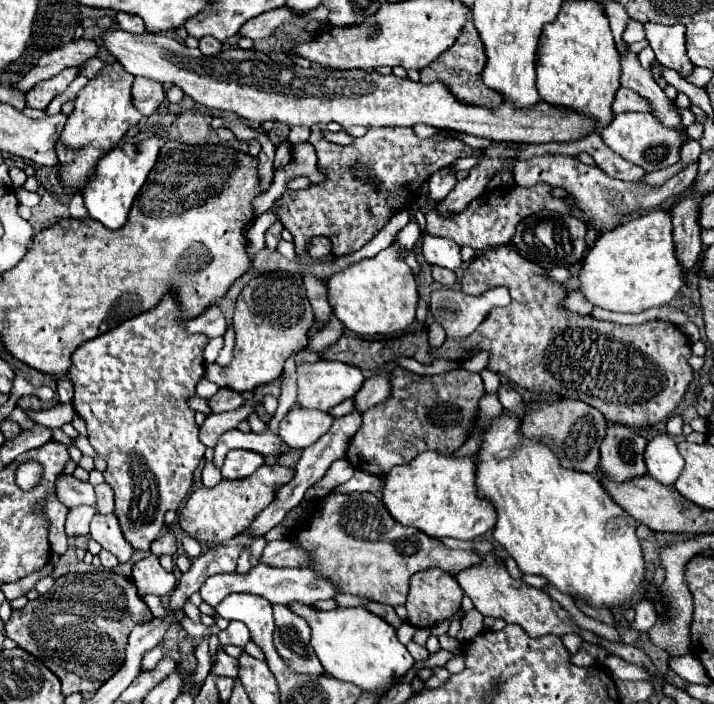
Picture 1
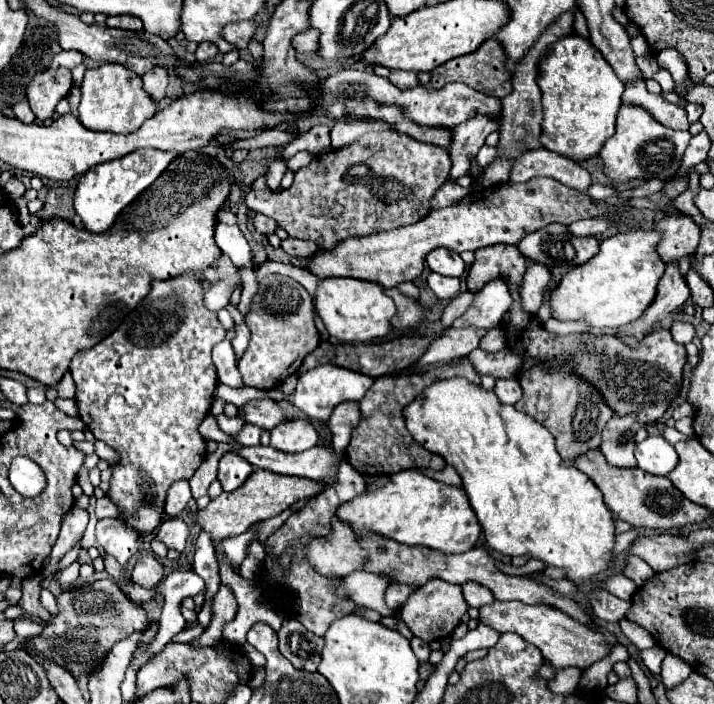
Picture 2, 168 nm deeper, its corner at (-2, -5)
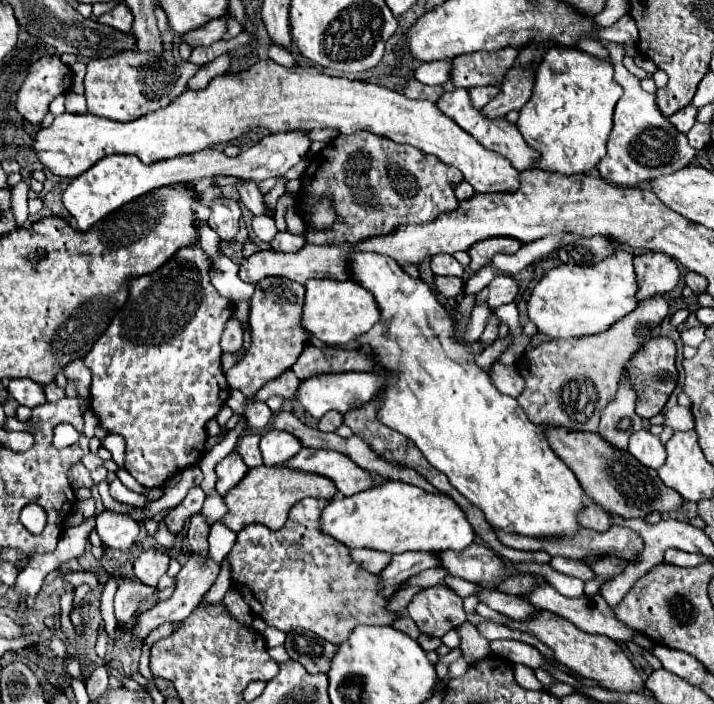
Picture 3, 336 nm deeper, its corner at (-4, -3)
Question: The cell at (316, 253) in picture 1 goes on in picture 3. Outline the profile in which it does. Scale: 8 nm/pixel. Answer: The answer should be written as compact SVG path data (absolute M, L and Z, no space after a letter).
M278 232L274 236L274 240L270 242L272 250L276 250L276 252L298 252L304 244L306 244L306 240L302 236L294 236L290 232Z

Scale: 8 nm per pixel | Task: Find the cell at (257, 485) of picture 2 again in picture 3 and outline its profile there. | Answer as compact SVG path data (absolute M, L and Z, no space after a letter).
M258 466L258 468L250 468L246 472L246 478L242 478L238 482L238 486L234 486L224 496L224 502L228 504L230 512L226 514L226 518L222 522L232 532L240 532L242 528L250 526L250 524L256 524L256 522L268 526L270 530L280 530L284 526L286 514L290 512L290 506L294 506L294 502L298 502L306 496L332 500L336 494L338 494L336 486L326 476L318 476L318 474L312 474L312 472L294 470L294 468L286 468L286 466L278 466L278 468Z

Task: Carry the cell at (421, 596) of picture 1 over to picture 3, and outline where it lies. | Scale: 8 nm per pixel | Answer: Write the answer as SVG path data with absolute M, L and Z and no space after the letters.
M444 584L418 592L408 604L408 616L416 622L420 632L438 638L466 620L462 598Z

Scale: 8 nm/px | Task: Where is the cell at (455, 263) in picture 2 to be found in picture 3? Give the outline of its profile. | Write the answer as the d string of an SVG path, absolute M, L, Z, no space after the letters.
M446 254L432 256L430 268L436 276L462 276L462 272L464 272L462 264L454 256L446 256Z

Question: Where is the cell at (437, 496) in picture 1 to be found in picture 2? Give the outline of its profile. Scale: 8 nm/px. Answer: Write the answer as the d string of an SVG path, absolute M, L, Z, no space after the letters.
M416 468L392 474L384 488L360 494L356 500L342 504L336 514L340 520L352 526L356 536L366 532L380 532L382 536L408 546L426 546L450 554L468 552L482 534L480 522L464 488L438 482Z

